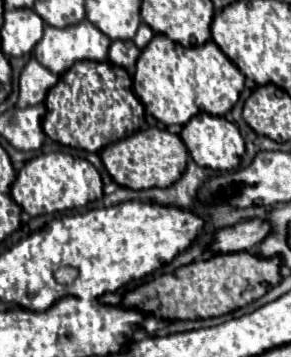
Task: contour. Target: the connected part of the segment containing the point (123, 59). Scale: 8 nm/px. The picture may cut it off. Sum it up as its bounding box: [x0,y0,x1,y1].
[109,40,139,70]

